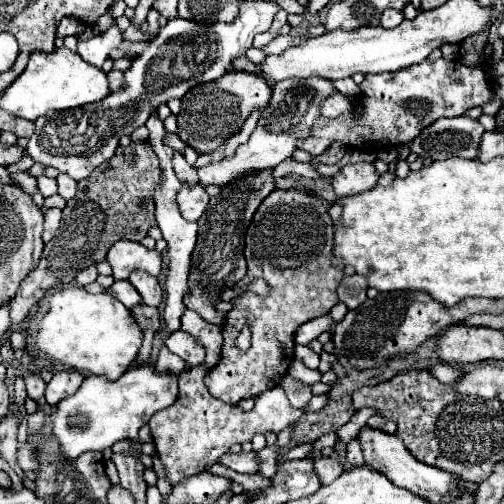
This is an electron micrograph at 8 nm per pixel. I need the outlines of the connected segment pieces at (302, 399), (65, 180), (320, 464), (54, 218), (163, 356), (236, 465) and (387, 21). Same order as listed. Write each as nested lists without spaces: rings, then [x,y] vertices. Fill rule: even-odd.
[[[289,374],[283,378],[281,386],[283,386],[289,402],[291,402],[295,408],[303,408],[303,406],[311,400],[311,386],[309,386],[309,384],[303,384],[303,382],[295,380],[295,378],[291,378]]]
[[[59,174],[57,176],[57,186],[59,186],[59,194],[65,198],[65,200],[71,200],[75,196],[75,190],[77,190],[77,182],[73,178],[69,178],[67,174]]]
[[[319,456],[313,462],[313,472],[321,484],[331,484],[331,480],[339,478],[339,472],[343,472],[343,466],[337,462],[337,458]]]
[[[51,208],[45,212],[45,230],[42,233],[42,239],[45,242],[55,238],[55,232],[59,228],[59,220],[61,220],[61,210],[59,208]]]
[[[165,346],[161,348],[161,352],[159,352],[159,360],[157,360],[157,364],[155,364],[155,370],[157,372],[161,372],[161,374],[175,374],[175,376],[179,376],[181,372],[183,372],[183,368],[185,368],[185,362],[177,356],[177,354],[173,354],[171,350],[167,350]]]
[[[227,452],[225,456],[221,456],[217,460],[219,464],[235,470],[235,472],[241,472],[241,474],[255,474],[257,472],[257,464],[255,464],[255,452],[239,452],[239,454],[231,454]]]
[[[387,8],[387,10],[381,14],[381,26],[385,26],[385,28],[397,26],[401,20],[403,20],[403,12],[401,12],[401,10]]]

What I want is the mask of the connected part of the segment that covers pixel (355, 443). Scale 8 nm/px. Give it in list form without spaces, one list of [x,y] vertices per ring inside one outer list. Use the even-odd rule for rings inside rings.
[[[351,440],[347,444],[347,462],[351,466],[363,466],[365,460],[363,460],[363,450],[361,450],[361,444],[359,440]]]

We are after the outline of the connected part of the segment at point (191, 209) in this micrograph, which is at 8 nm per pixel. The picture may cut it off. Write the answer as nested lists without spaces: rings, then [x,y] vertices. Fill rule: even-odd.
[[[201,184],[183,186],[177,194],[177,204],[179,204],[181,214],[187,220],[199,220],[199,216],[205,212],[209,204],[209,196]]]

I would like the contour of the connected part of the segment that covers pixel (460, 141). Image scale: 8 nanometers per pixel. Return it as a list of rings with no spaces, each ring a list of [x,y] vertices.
[[[467,116],[443,118],[427,126],[411,142],[411,150],[429,160],[475,158],[483,132],[483,126]]]

